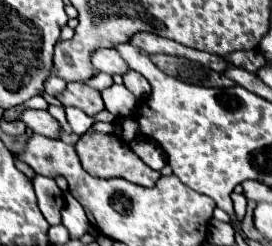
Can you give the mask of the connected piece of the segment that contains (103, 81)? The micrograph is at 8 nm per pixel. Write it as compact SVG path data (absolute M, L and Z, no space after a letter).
M96 71L96 75L94 75L92 79L88 79L88 83L86 83L86 85L88 85L88 87L94 87L96 91L102 91L102 89L110 87L110 85L112 85L112 81L110 81L110 77L108 77L106 73Z

